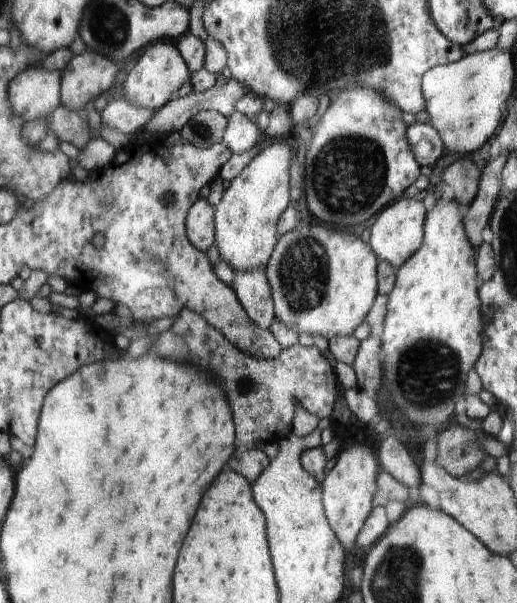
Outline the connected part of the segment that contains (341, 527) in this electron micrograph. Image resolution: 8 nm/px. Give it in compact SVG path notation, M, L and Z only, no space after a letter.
M354 445L337 457L334 467L321 481L321 498L332 531L341 540L341 544L349 550L356 541L356 535L360 535L360 531L373 511L372 499L375 498L374 493L377 493L378 461L374 453L364 445Z

